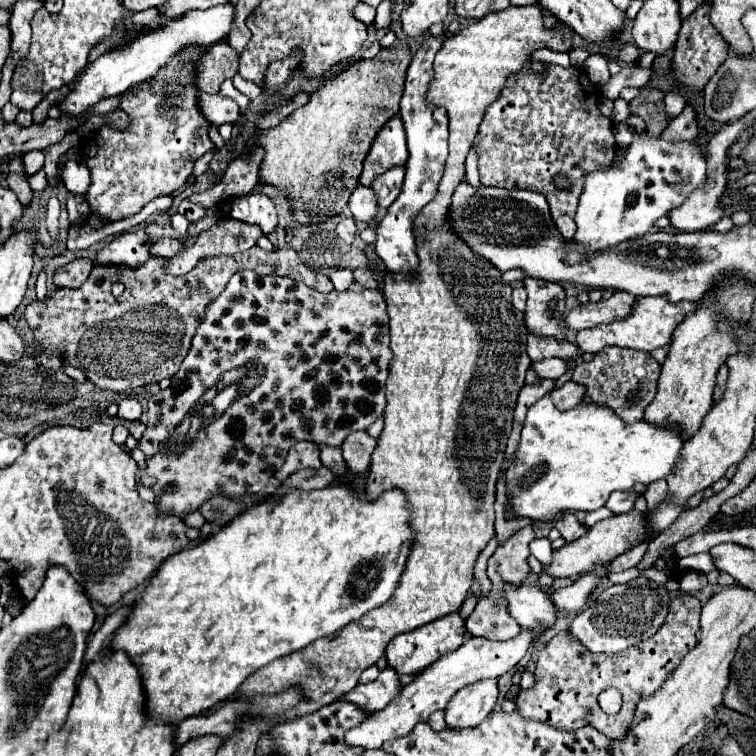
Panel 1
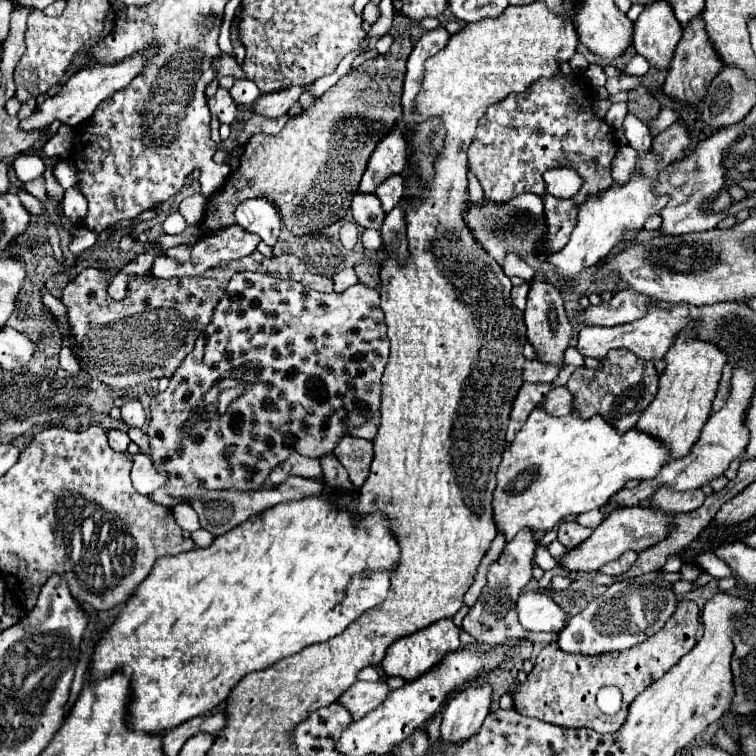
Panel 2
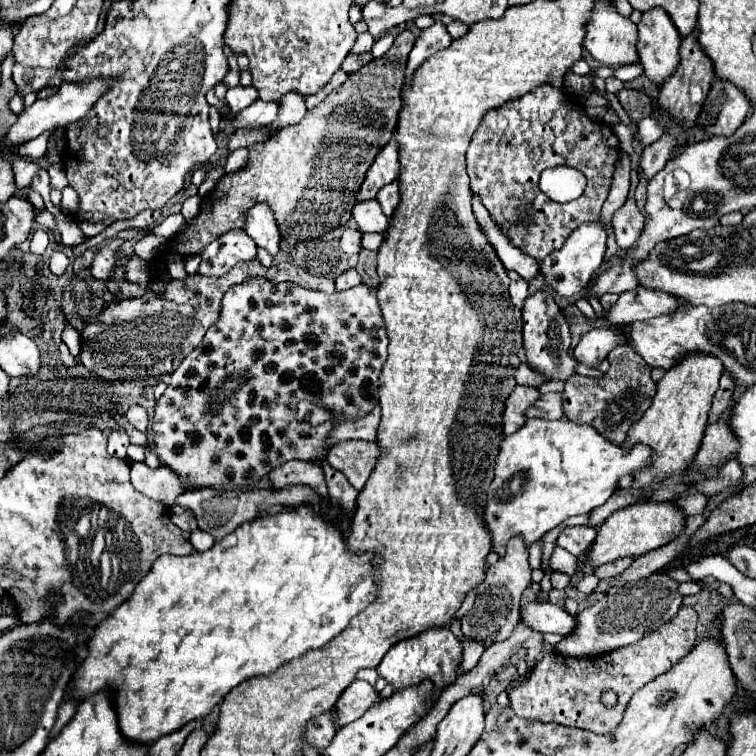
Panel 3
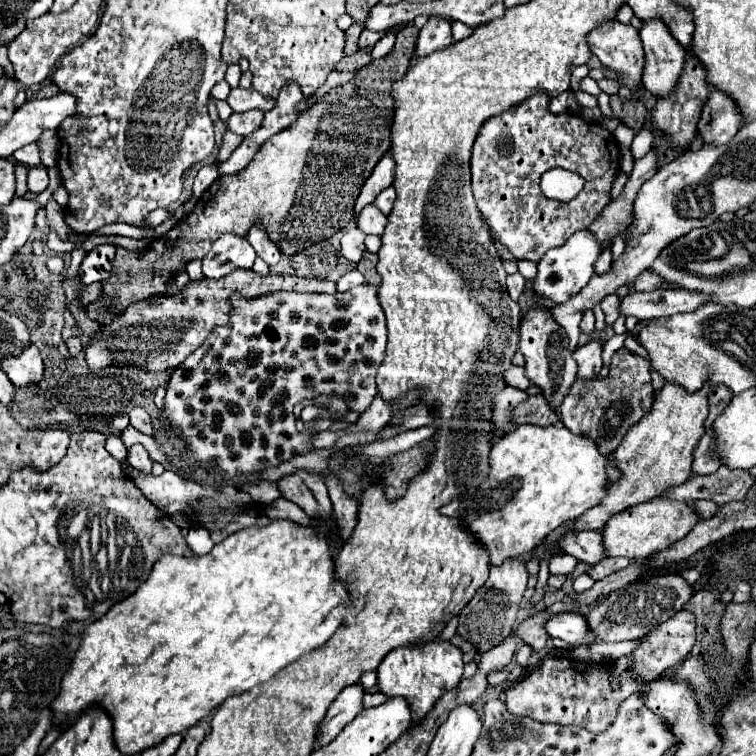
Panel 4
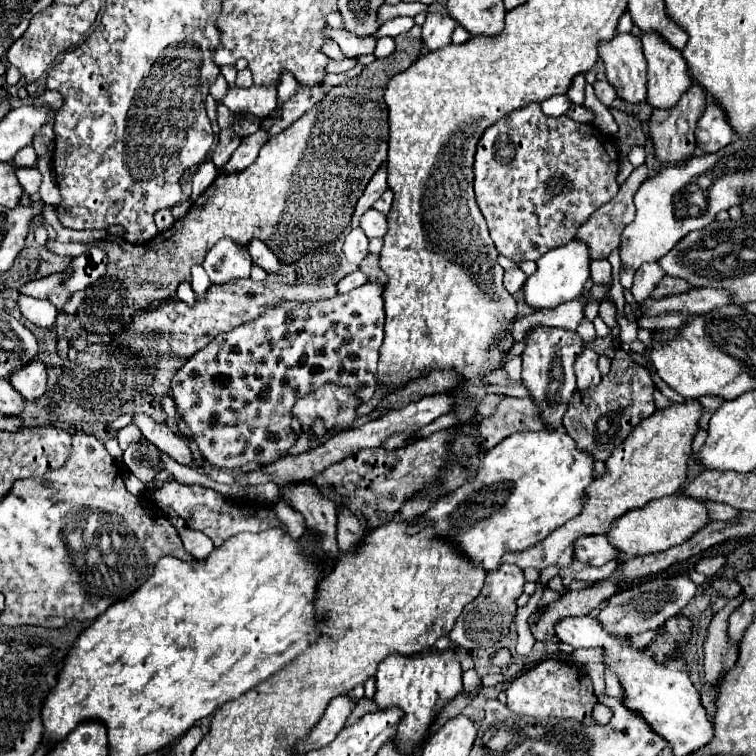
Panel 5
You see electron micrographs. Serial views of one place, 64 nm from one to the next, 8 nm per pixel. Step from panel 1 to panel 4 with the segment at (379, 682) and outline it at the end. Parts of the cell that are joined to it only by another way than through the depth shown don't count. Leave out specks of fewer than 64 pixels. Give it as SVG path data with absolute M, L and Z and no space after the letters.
M358 684L358 686L348 686L346 690L342 690L342 694L336 696L336 700L330 704L324 720L318 726L314 750L330 744L338 736L338 732L362 712L364 694L366 694L364 686Z

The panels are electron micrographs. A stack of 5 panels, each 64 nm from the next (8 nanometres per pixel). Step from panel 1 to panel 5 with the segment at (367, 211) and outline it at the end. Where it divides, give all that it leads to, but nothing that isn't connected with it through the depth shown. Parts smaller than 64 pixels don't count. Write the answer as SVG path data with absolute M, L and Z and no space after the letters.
M368 210L360 220L360 228L368 238L384 238L388 232L388 222L384 214L378 214L378 210Z

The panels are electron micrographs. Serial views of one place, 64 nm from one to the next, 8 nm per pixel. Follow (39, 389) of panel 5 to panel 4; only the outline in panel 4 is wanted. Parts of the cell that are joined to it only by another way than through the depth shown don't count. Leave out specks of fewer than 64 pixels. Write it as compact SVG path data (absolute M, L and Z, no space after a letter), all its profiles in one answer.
M32 344L32 348L24 350L18 358L6 358L2 370L16 388L38 386L44 374L44 362L40 358L40 350Z

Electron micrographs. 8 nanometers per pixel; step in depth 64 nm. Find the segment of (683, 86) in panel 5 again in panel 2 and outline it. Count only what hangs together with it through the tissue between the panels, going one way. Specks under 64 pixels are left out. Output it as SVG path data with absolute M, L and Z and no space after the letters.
M654 2L644 8L634 24L634 48L656 70L668 70L682 28L668 2Z

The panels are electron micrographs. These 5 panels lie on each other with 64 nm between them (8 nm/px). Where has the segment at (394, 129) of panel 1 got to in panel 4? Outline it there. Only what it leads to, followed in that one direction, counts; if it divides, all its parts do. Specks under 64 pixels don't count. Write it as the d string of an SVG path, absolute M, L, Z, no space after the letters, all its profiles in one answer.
M388 152L388 154L378 162L378 166L376 166L374 172L372 172L372 176L366 180L362 192L360 192L358 200L356 200L354 220L358 218L360 210L362 210L364 206L372 204L372 202L376 200L376 196L378 196L384 188L392 186L392 178L394 178L394 160L392 160L392 156L390 156L390 152Z

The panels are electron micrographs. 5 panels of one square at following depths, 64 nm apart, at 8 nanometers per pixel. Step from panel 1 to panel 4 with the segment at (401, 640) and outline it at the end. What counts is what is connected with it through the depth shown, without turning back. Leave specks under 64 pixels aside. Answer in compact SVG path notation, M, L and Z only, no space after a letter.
M428 642L422 646L404 646L398 650L392 650L378 666L378 688L386 698L396 698L402 696L412 712L412 726L420 724L430 708L434 708L436 700L458 686L462 680L464 672L464 662L462 662L462 652L452 646L450 642Z

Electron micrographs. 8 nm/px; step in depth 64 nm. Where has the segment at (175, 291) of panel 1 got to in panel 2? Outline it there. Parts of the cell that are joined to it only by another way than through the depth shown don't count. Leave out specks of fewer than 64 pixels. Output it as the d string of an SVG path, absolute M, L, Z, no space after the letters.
M258 250L238 262L230 262L230 266L208 270L204 276L184 276L170 280L160 280L152 274L146 278L136 276L130 280L126 298L120 302L112 300L106 292L106 272L86 268L66 286L62 294L72 336L76 340L74 356L78 358L82 370L86 370L92 378L116 388L142 384L154 378L170 378L182 360L192 352L196 338L210 324L212 312L226 294L226 286L234 272L246 270L278 278L292 278L306 288L310 286L310 290L334 292L330 278L310 274L294 254L264 258Z

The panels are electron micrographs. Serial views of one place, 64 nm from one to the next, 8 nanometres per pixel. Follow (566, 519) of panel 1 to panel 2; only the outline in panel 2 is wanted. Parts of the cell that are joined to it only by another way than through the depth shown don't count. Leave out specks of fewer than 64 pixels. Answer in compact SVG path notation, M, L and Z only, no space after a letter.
M562 522L558 542L562 542L566 546L566 550L572 550L572 548L580 546L590 534L592 534L590 528L584 528L584 526L576 524L576 522Z

